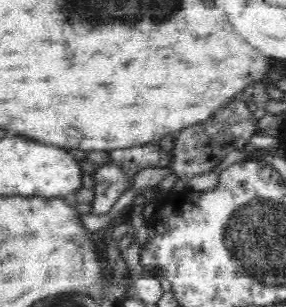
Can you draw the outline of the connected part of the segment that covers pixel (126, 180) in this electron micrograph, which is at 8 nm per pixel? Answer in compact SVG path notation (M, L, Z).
M159 143L144 144L144 146L124 148L117 151L108 151L110 162L104 166L97 166L94 172L94 200L91 202L94 215L106 215L112 211L116 202L129 188L132 188L132 180L138 172L148 168L171 167L171 154L165 152Z

